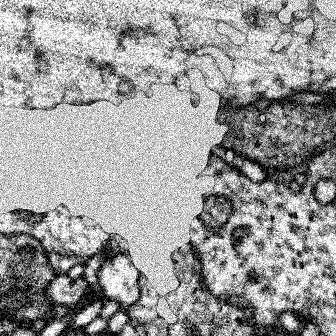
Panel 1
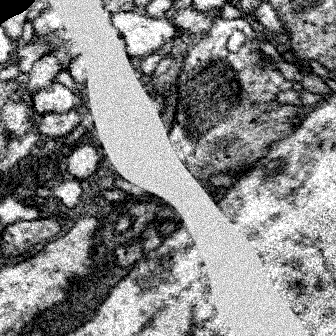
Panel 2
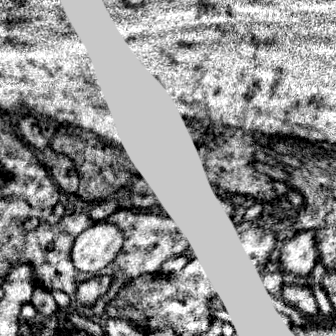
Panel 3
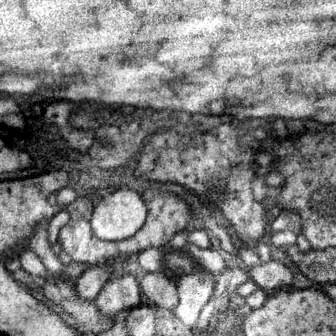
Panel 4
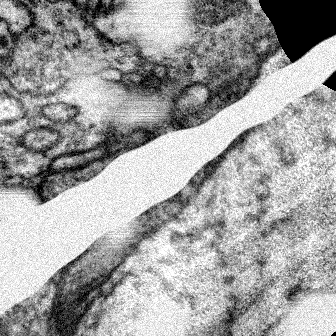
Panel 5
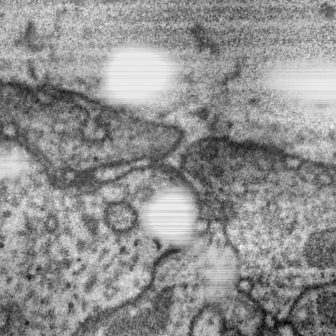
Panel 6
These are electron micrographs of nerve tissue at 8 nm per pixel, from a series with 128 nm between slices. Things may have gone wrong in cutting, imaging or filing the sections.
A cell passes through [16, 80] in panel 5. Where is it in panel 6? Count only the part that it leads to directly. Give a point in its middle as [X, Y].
[151, 332]

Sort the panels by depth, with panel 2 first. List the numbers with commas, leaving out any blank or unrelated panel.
2, 4, 3, 5, 1, 6

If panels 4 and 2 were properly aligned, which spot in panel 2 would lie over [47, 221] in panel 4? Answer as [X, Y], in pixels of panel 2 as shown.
[22, 204]

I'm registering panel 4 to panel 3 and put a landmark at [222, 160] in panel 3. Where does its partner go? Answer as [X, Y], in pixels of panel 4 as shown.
[194, 147]

